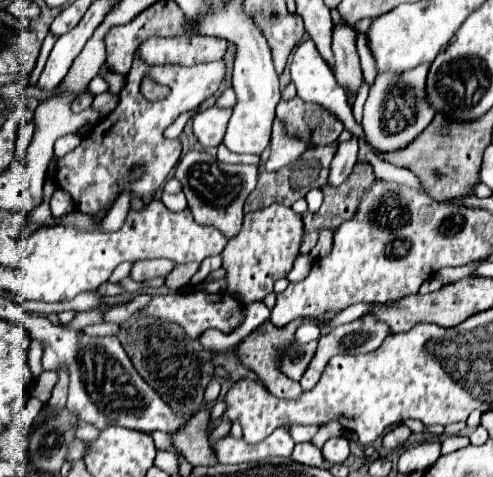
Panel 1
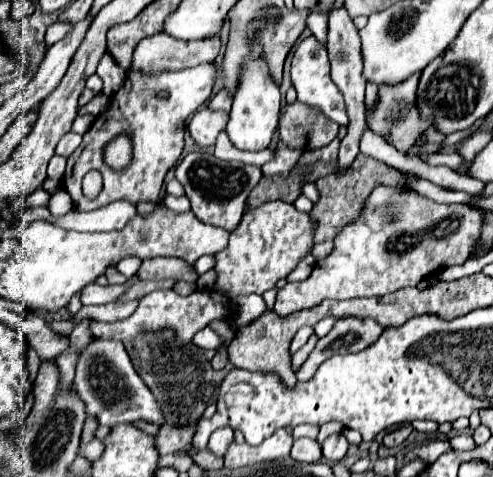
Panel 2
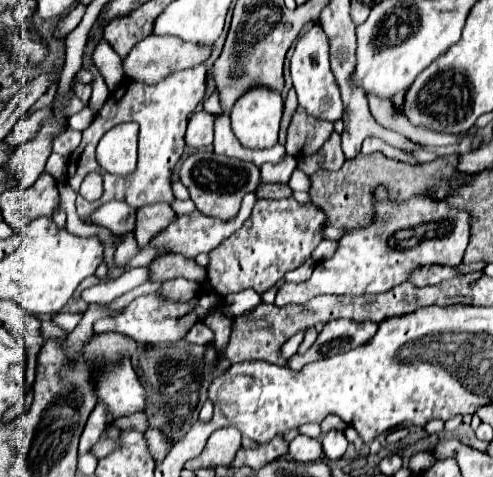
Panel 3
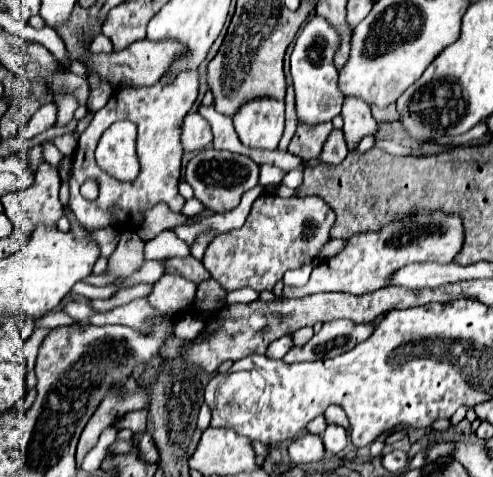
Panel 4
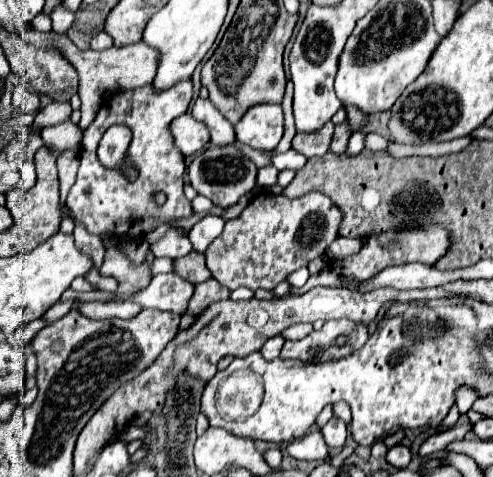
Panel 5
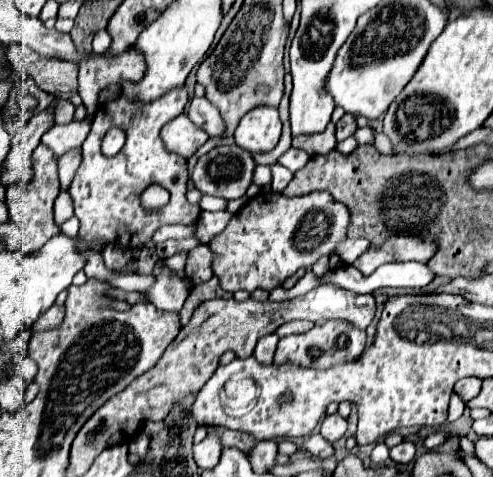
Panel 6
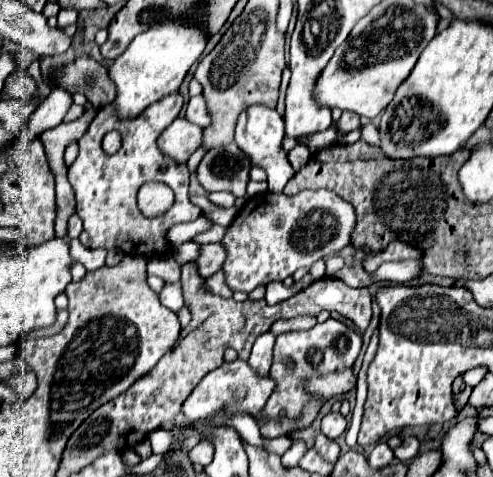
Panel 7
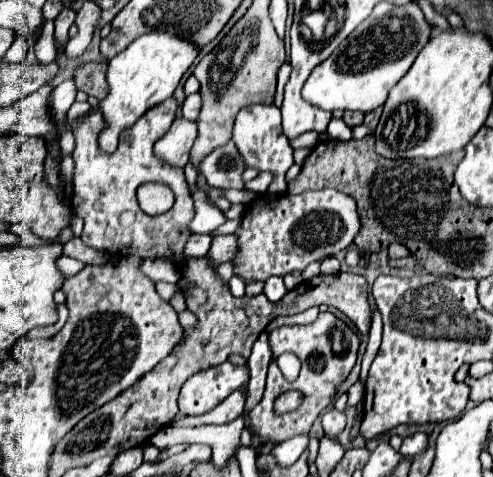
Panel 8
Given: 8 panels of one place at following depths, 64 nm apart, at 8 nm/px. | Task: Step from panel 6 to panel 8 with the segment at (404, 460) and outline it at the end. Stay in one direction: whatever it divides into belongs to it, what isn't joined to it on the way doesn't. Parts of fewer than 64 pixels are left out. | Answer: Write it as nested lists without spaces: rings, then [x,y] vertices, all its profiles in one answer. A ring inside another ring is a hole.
[[[418,432],[418,434],[412,434],[412,436],[404,438],[404,442],[402,442],[398,452],[404,458],[414,458],[414,456],[418,456],[418,454],[422,454],[426,450],[426,444],[428,444],[428,436]]]

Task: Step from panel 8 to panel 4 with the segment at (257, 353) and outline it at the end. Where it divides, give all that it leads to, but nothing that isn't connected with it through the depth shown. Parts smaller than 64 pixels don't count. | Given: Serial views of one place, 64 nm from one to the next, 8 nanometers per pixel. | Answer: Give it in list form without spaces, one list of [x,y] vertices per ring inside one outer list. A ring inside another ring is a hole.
[[[284,336],[284,338],[280,338],[280,340],[274,340],[272,342],[272,348],[268,348],[268,358],[284,358],[286,356],[286,352],[290,350],[294,346],[294,342],[292,342],[292,336]]]

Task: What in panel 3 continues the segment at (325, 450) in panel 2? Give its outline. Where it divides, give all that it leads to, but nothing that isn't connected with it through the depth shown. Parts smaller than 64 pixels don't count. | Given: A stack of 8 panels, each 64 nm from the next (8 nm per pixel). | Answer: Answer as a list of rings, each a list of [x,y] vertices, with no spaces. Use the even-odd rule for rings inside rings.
[[[328,432],[324,438],[322,438],[322,448],[324,448],[324,456],[328,460],[338,460],[344,456],[346,452],[346,446],[348,446],[348,440],[344,436],[344,432]]]

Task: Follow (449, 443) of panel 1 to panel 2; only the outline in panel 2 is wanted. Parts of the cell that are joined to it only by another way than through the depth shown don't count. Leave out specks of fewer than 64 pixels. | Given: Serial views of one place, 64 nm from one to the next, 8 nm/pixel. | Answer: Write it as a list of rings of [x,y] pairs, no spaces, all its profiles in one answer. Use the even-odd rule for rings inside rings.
[[[456,434],[456,436],[450,436],[448,442],[450,442],[452,448],[456,448],[456,450],[460,451],[468,451],[475,448],[475,442],[472,436],[468,436],[468,434]]]

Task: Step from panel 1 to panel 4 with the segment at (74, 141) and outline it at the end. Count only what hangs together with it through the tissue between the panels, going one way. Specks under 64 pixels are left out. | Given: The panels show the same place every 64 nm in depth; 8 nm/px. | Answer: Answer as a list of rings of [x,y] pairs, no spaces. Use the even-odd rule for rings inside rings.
[[[77,130],[56,137],[53,142],[63,156],[72,155],[78,144],[80,134]]]

